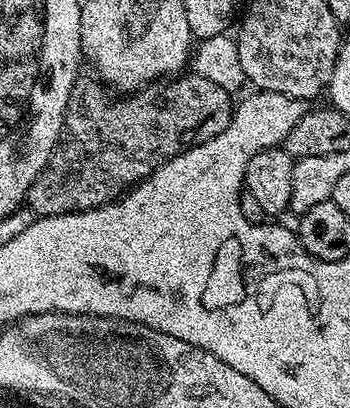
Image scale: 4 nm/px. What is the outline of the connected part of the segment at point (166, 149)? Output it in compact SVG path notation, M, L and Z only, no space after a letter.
M179 74L162 82L152 82L126 98L119 98L116 104L103 93L104 85L94 75L80 75L69 94L69 102L63 115L63 134L55 143L51 160L43 167L33 186L29 186L26 207L36 217L60 216L100 208L124 190L138 185L140 180L147 179L174 156L181 155L201 142L209 142L209 138L217 138L217 134L221 134L231 121L232 93L207 78L196 74L187 75Z

